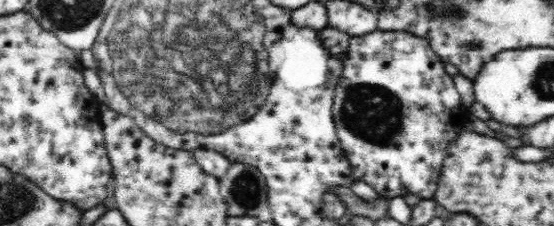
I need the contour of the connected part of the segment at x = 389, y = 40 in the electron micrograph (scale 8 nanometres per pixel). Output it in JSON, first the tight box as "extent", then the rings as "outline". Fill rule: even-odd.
{"extent":[333,30,465,199],"outline":[[[372,30],[366,34],[351,36],[349,40],[348,51],[342,55],[343,73],[337,87],[335,87],[333,113],[336,126],[337,136],[341,142],[343,153],[346,154],[347,160],[350,161],[351,170],[353,170],[355,181],[365,181],[371,185],[375,191],[386,198],[405,196],[408,193],[417,195],[420,199],[432,199],[436,192],[440,169],[444,157],[447,155],[447,149],[450,148],[451,142],[458,137],[458,134],[464,129],[465,115],[461,113],[461,94],[455,87],[453,76],[445,72],[445,66],[442,59],[431,48],[427,38],[419,37],[418,34],[412,34],[406,30]]]}

